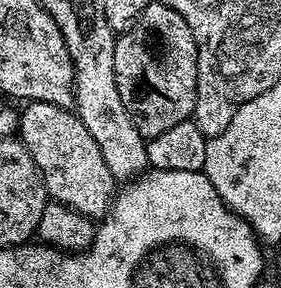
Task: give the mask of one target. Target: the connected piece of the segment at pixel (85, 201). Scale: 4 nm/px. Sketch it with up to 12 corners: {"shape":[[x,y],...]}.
{"shape":[[31,100],[17,135],[47,197],[105,216],[116,181],[77,111]]}

